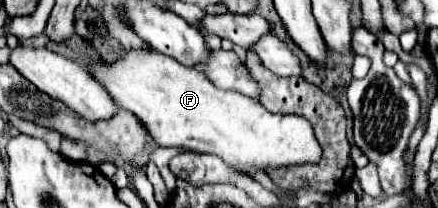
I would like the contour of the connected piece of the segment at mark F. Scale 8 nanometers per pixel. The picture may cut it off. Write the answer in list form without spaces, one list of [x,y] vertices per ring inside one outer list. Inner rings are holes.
[[[130,50],[130,54],[122,54],[114,64],[96,58],[88,70],[112,92],[118,106],[130,110],[140,120],[158,146],[214,154],[222,158],[230,170],[240,174],[318,164],[322,158],[314,130],[304,118],[272,114],[258,100],[236,90],[222,90],[198,68],[182,66],[160,52]]]

